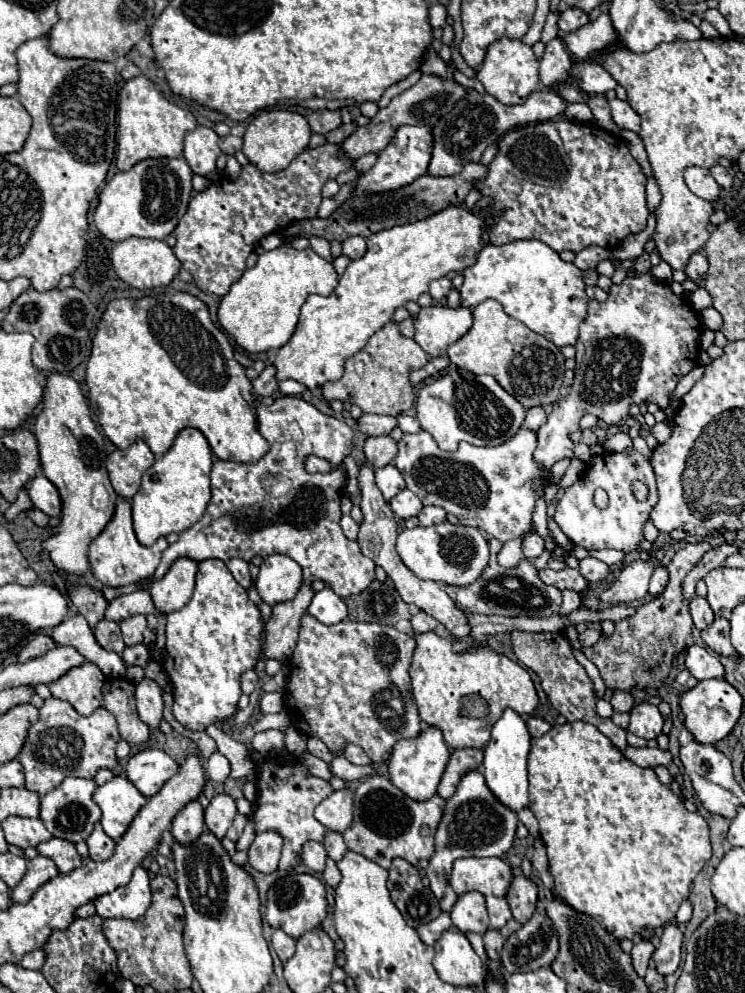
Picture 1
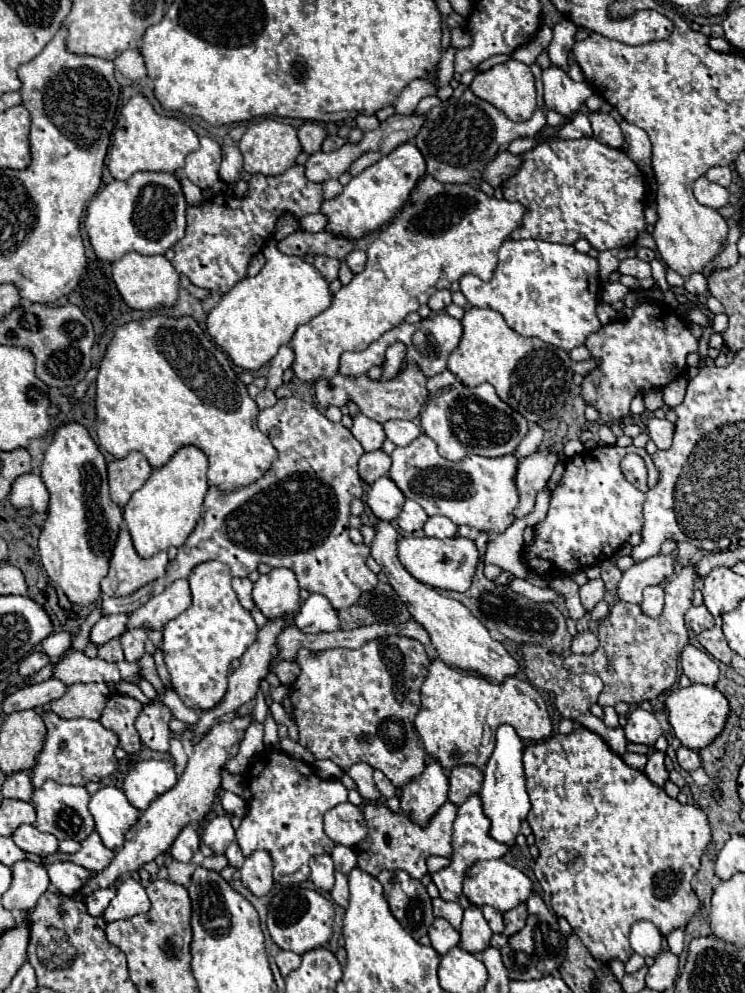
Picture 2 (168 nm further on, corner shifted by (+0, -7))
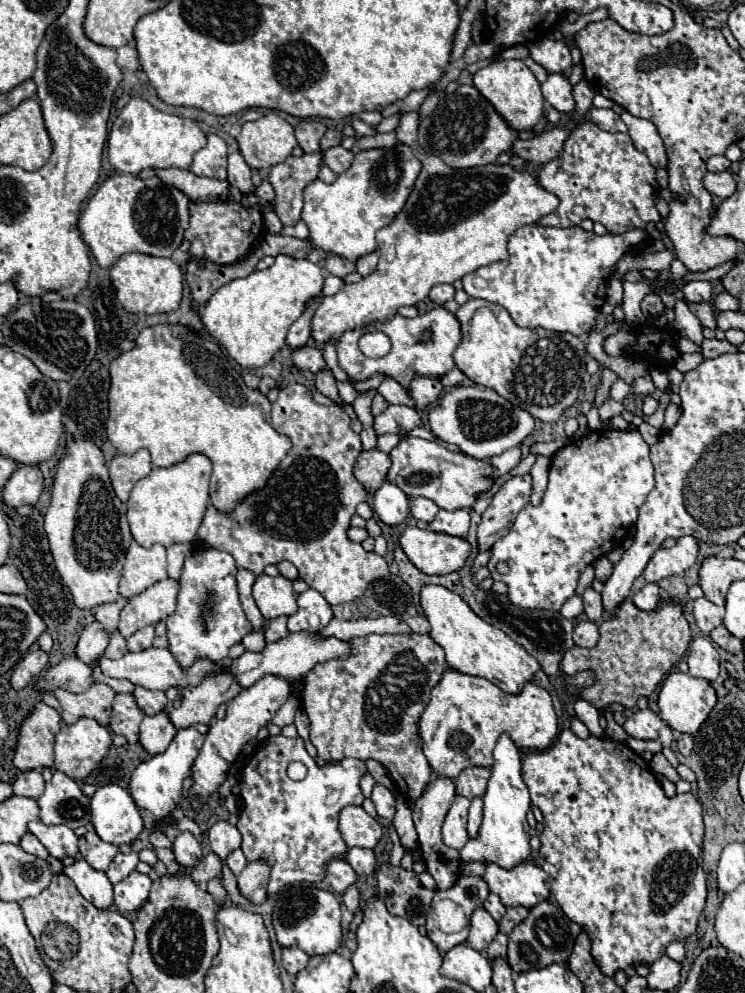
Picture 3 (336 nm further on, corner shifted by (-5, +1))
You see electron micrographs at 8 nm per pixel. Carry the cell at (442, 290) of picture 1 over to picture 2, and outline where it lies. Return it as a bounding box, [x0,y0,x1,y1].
[428,290,452,312]

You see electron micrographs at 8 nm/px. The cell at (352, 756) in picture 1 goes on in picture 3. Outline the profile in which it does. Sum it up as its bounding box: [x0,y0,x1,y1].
[371,784,395,820]

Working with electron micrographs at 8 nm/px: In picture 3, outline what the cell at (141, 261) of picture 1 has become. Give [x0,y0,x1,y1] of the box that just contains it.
[109,252,183,314]

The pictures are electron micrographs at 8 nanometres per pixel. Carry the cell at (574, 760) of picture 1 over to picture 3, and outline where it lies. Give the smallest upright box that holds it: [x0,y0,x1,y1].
[521,730,707,976]

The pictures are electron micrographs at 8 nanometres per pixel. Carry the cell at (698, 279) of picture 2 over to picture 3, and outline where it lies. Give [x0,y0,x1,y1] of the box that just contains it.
[681,282,713,302]

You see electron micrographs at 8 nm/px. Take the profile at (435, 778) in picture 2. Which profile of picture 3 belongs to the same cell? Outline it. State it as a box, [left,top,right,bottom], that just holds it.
[413,776,461,890]

